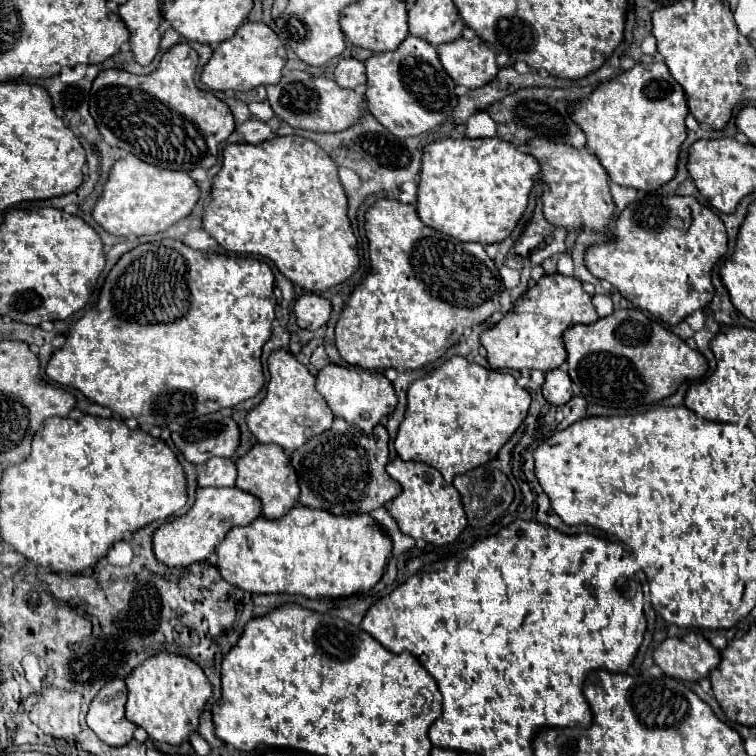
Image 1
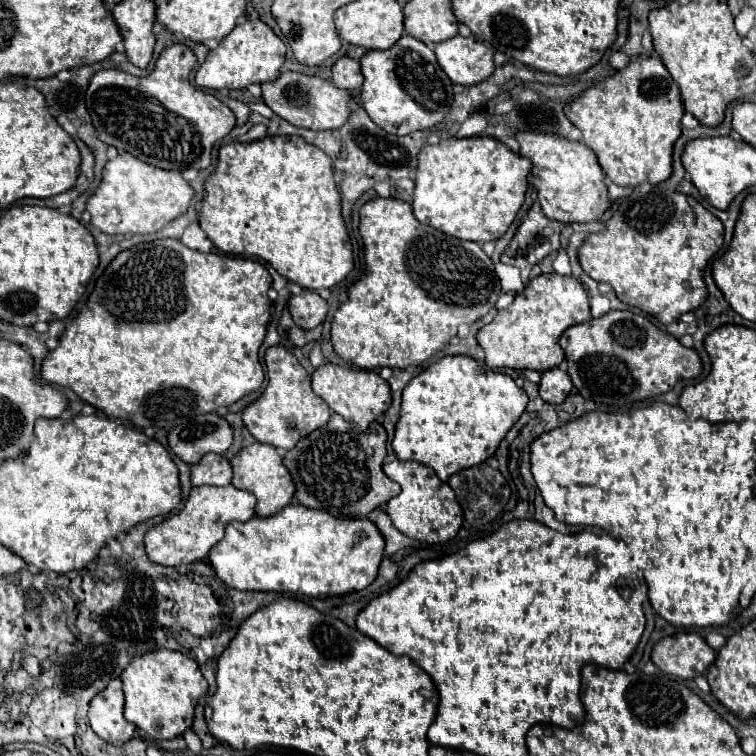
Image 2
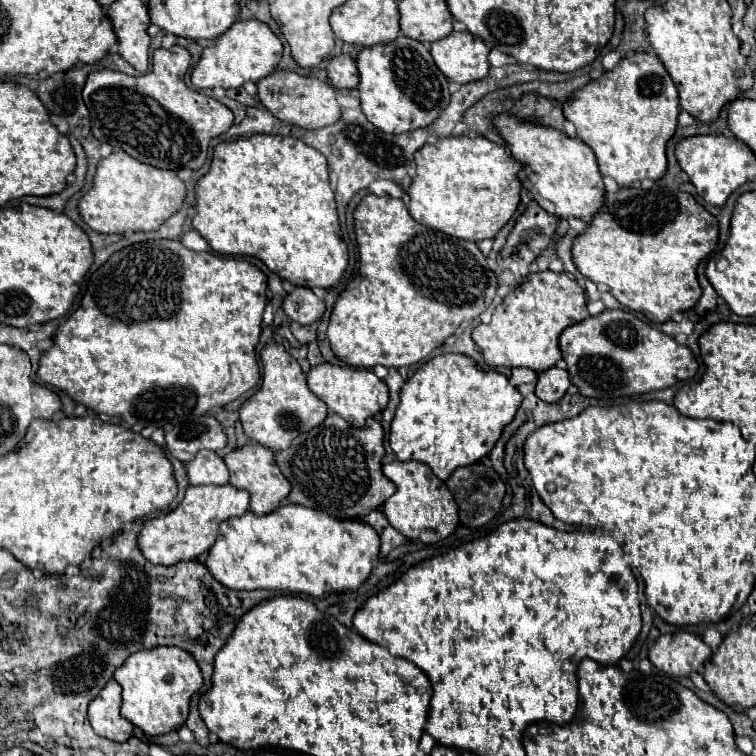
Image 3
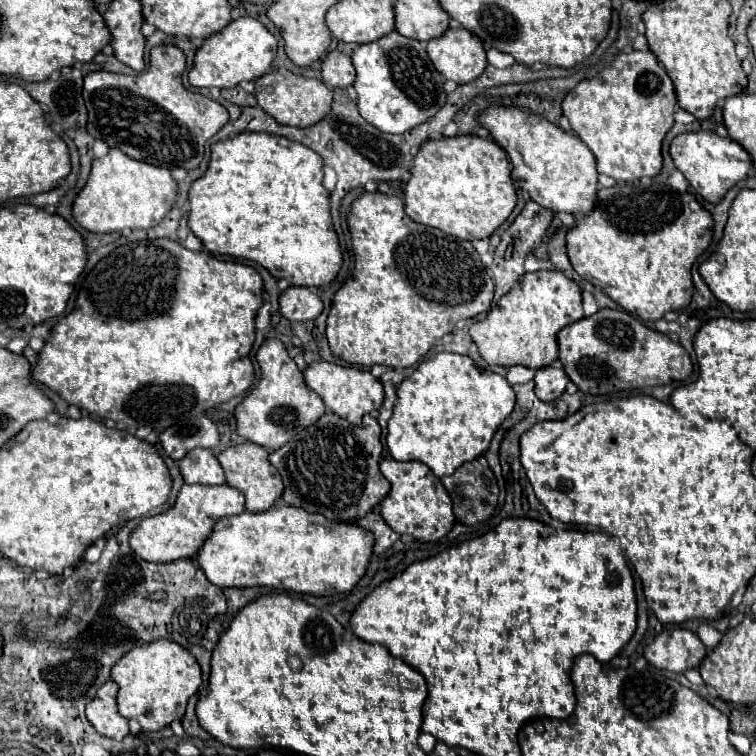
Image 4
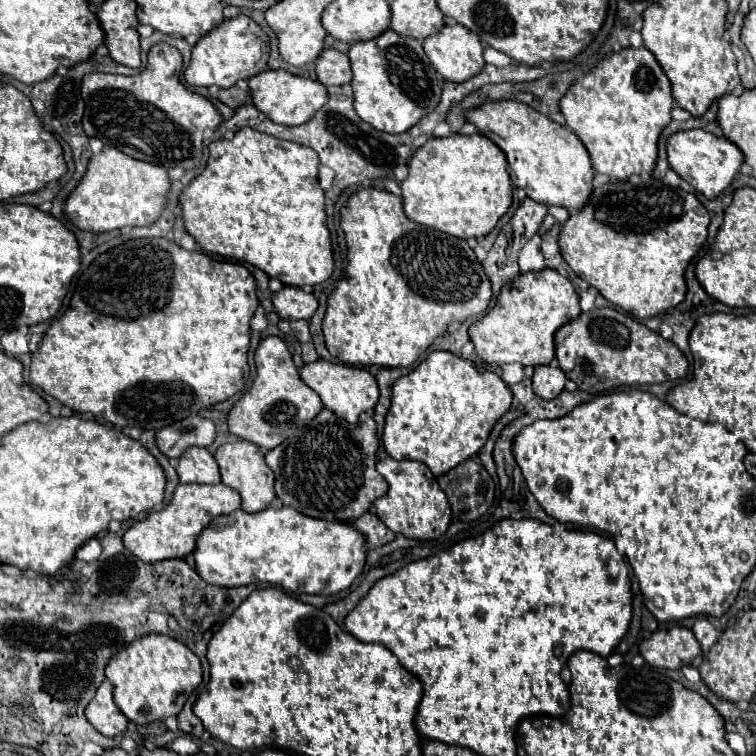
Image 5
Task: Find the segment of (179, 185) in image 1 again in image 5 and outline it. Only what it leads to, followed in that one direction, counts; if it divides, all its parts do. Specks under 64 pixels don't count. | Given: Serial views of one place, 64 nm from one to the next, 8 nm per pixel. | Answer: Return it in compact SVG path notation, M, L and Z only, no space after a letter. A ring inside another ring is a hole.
M104 148L102 154L92 156L88 162L88 170L76 190L66 200L66 216L74 226L88 232L110 232L120 230L124 226L150 226L154 224L160 214L164 212L168 204L168 192L170 192L170 178L166 168L160 168L156 164L144 164L140 160L132 160L118 148Z

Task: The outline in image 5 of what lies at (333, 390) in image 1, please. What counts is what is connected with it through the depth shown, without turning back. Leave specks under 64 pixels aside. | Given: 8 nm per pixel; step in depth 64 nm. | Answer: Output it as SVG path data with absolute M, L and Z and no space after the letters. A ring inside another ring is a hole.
M316 360L316 362L304 364L304 368L300 370L300 378L320 396L326 408L330 408L336 416L348 420L350 424L356 424L362 412L374 410L380 398L376 378L368 372L368 368L362 368L362 366L346 366L342 362Z

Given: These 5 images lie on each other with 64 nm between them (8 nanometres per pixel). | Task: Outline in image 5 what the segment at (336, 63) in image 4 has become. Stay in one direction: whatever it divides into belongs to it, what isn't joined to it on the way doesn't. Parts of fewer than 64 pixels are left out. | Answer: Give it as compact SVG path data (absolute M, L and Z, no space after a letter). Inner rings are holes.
M334 48L324 50L316 62L316 74L324 86L350 84L352 68L348 64L348 54L342 54Z

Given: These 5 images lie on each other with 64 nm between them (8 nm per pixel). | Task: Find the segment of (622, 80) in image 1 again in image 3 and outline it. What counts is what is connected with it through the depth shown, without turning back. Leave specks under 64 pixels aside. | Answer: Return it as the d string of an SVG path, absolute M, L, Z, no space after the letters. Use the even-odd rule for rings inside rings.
M652 52L624 56L614 70L576 90L564 104L566 120L576 126L578 138L594 150L600 172L614 178L618 186L630 186L644 178L660 180L666 174L666 144L676 134L678 114L678 90Z

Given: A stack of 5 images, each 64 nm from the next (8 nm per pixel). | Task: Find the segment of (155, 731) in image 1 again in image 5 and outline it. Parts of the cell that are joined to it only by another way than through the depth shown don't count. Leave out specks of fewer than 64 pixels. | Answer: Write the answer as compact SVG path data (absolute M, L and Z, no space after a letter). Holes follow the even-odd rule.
M150 634L114 654L106 666L106 678L114 684L114 702L122 714L136 724L146 726L180 714L186 698L202 682L202 668L198 656L182 642L170 636Z

